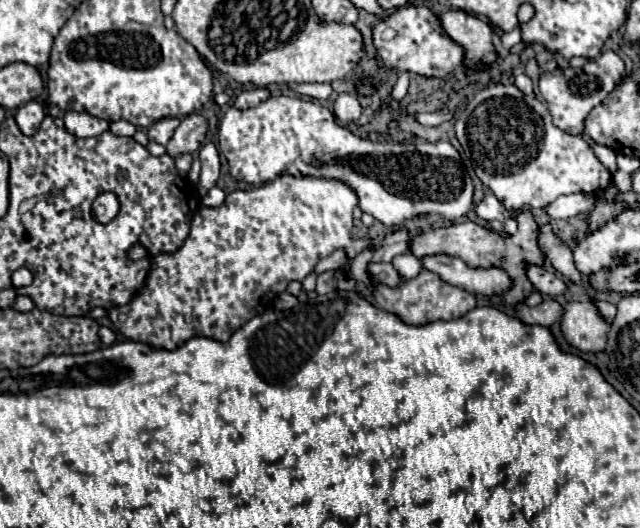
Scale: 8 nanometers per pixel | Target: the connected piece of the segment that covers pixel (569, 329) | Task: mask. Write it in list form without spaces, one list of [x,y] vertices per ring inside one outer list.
[[[565,302],[563,316],[559,320],[565,340],[581,352],[605,350],[605,338],[609,324],[599,316],[595,304],[587,302]]]

